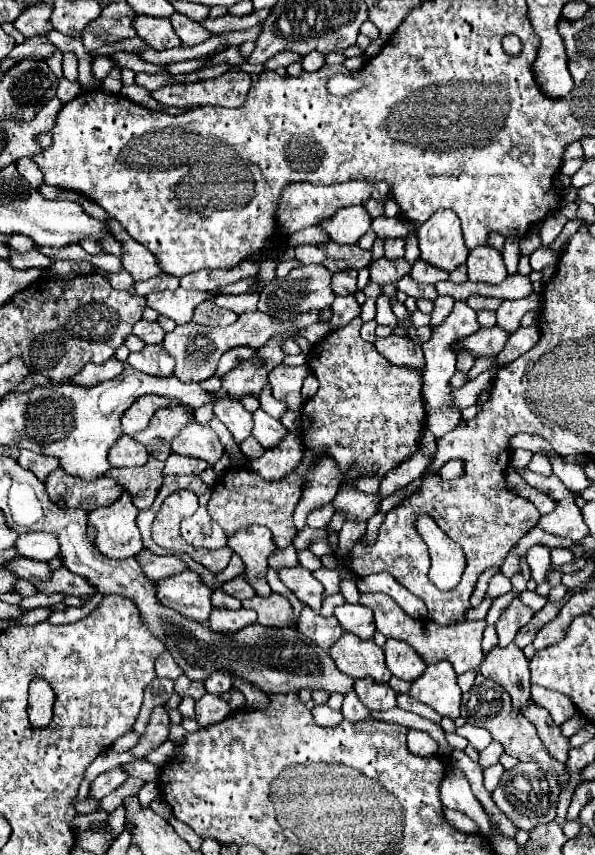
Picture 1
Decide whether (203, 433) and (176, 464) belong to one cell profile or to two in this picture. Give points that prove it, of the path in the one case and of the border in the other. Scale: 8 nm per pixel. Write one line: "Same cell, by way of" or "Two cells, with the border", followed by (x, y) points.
Two cells, with the border (172, 452), (187, 457), (196, 457), (197, 459), (204, 459), (208, 463), (208, 466)

